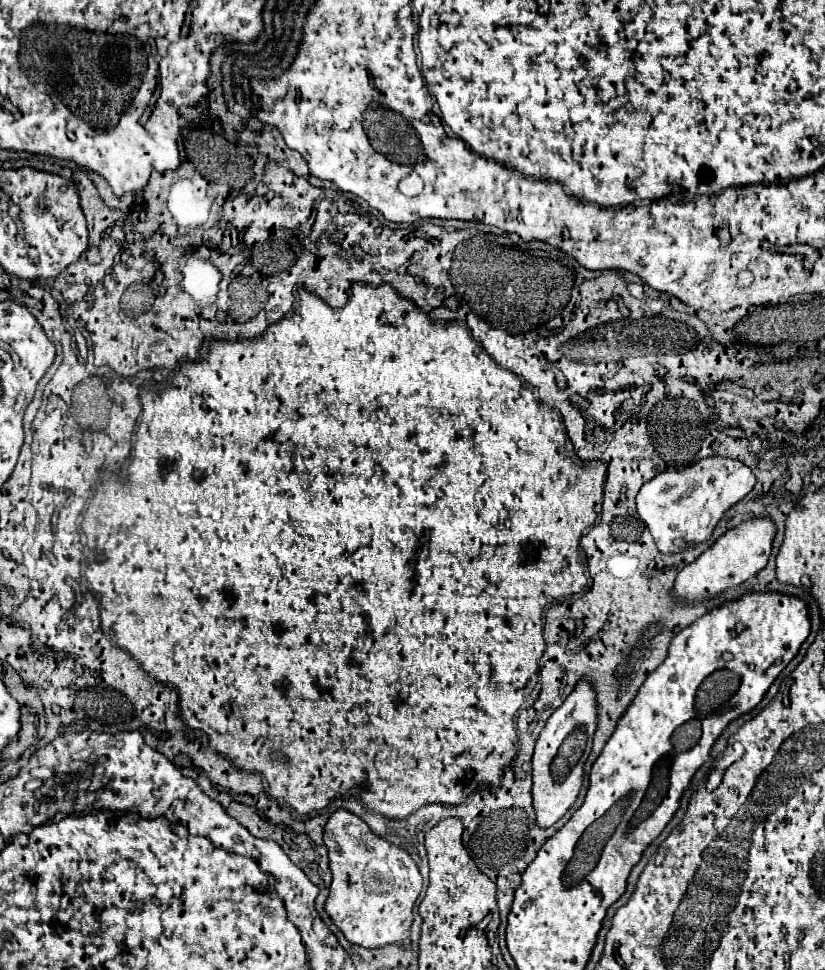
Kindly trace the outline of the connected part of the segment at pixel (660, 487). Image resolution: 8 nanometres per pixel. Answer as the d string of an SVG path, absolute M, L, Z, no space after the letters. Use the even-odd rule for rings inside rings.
M710 456L688 468L662 472L644 482L636 496L636 508L652 538L656 540L658 550L664 554L678 552L692 544L708 540L724 512L740 502L754 488L754 484L756 478L744 462L734 458ZM682 540L692 544L682 544Z

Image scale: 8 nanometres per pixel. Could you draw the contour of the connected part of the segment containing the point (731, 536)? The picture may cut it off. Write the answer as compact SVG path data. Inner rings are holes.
M770 516L750 518L740 526L728 530L704 554L700 554L700 558L696 558L678 574L674 586L676 598L684 602L702 602L708 596L720 594L726 586L738 586L754 578L768 562L774 536L776 536L776 526Z

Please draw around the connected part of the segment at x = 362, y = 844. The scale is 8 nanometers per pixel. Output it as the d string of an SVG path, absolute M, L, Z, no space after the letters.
M336 810L330 816L324 828L324 844L328 846L332 870L332 886L324 910L338 926L338 930L342 930L346 940L364 948L382 948L386 944L402 942L404 938L408 938L412 924L412 908L422 890L422 876L410 854L404 848L398 848L388 840L376 836L364 820L360 820L348 810Z

